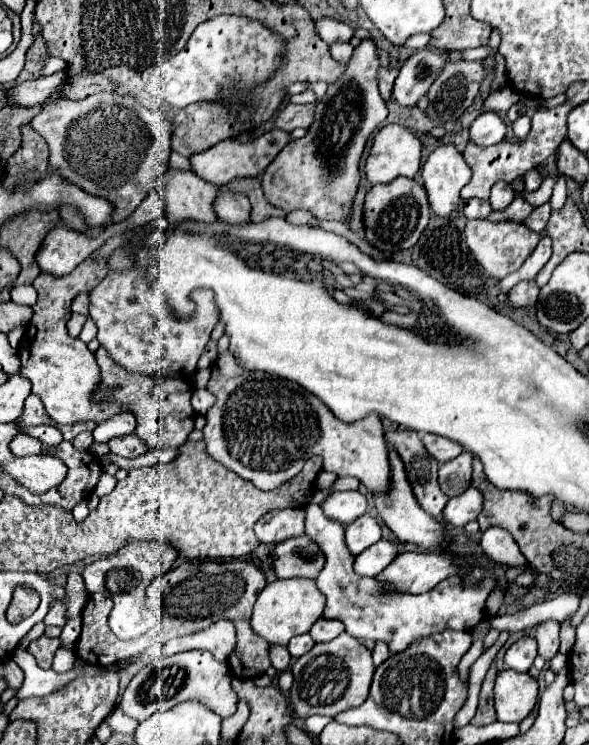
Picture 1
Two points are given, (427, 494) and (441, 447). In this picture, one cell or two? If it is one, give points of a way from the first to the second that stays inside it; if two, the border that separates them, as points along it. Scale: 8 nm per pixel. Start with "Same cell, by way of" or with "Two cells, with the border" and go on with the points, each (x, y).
Two cells, with the border (420, 434), (422, 442), (426, 447), (426, 450), (440, 464)

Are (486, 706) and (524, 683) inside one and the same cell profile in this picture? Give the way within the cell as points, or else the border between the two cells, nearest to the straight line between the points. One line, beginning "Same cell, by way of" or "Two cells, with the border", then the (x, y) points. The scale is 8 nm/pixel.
Two cells, with the border (497, 721), (497, 714), (494, 706), (494, 686), (495, 679), (497, 678), (497, 675), (499, 673)

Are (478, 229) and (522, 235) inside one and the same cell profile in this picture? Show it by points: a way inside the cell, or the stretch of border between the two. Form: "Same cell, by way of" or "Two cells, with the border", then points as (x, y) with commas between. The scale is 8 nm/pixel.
Same cell, by way of (493, 232), (501, 244)

